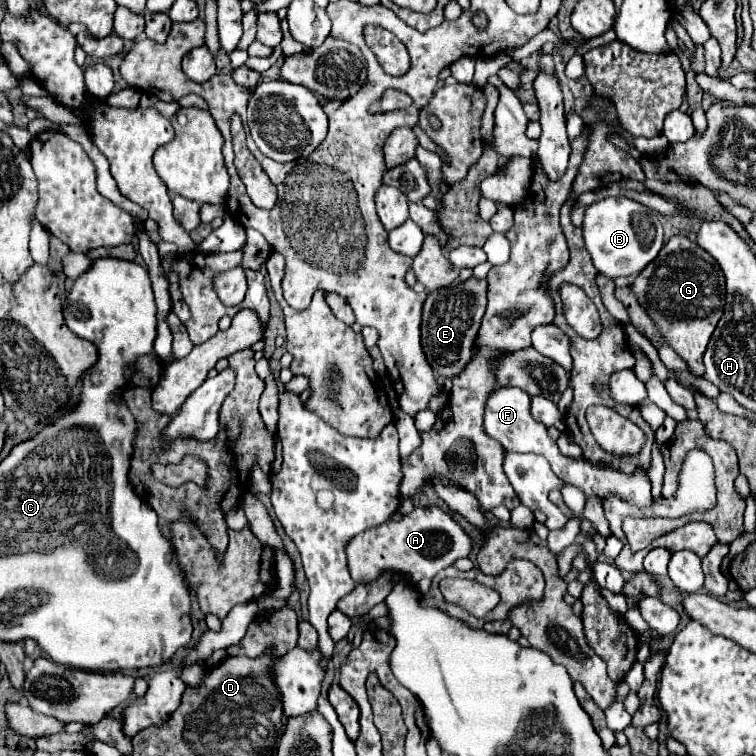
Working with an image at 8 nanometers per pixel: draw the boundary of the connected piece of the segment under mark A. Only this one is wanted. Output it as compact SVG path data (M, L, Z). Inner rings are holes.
M435 505L415 507L411 513L399 519L391 517L379 527L371 527L351 539L347 545L349 571L355 583L371 583L381 573L405 573L411 583L419 583L423 577L433 579L441 569L455 563L459 557L467 557L471 551L471 539L453 521L453 517Z

